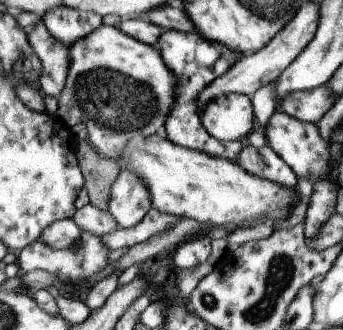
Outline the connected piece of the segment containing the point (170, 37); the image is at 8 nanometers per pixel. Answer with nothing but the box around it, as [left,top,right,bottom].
[157,30,245,162]

